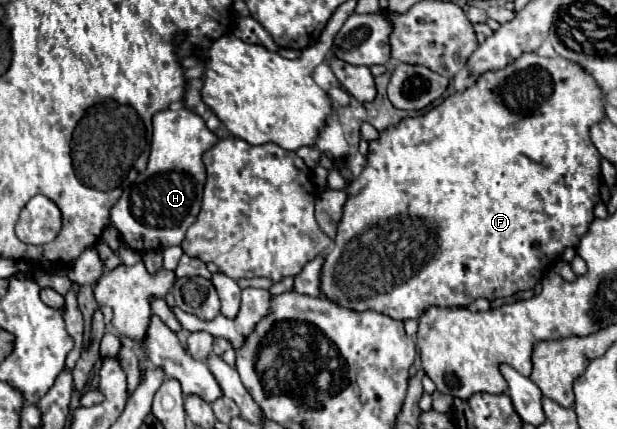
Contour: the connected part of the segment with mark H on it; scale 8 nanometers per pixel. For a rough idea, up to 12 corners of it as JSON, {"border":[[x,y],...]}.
{"border":[[187,108],[153,116],[149,164],[111,208],[141,252],[183,242],[217,136]]}

